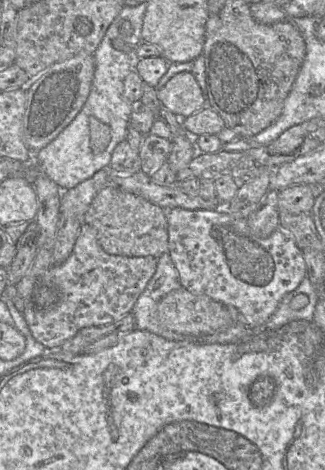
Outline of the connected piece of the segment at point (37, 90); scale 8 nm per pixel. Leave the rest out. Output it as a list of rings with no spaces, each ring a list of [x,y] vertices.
[[[92,54],[76,55],[56,63],[31,79],[26,91],[25,113],[22,122],[22,140],[34,154],[68,126],[86,102],[92,85],[95,62]]]

